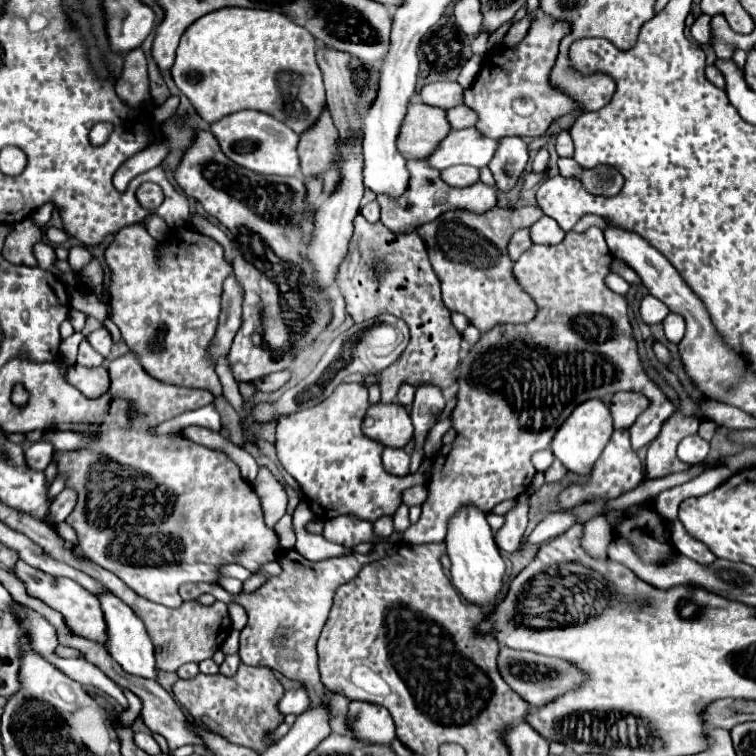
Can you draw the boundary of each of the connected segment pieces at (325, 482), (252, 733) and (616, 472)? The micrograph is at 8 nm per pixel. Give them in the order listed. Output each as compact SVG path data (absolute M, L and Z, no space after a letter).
M339 384L321 404L277 420L279 462L299 482L317 518L327 520L353 514L359 520L375 522L381 516L393 516L401 506L403 490L415 484L427 484L431 478L431 460L423 460L413 476L399 478L385 472L381 464L383 446L361 432L367 408L369 394L363 384Z
M239 668L233 678L223 674L197 674L189 680L177 680L173 694L179 704L193 716L195 724L227 738L233 744L263 752L273 744L269 734L283 722L277 704L283 698L283 686L271 668Z
M615 430L609 444L603 450L603 454L595 462L595 468L591 472L591 480L585 486L575 484L575 486L569 486L567 490L561 492L561 496L559 496L561 508L569 510L569 508L581 504L583 500L593 500L593 498L617 498L623 492L629 492L635 486L639 486L639 482L643 480L641 470L643 468L639 466L639 456L633 452L631 442L629 442L629 432L627 430Z

